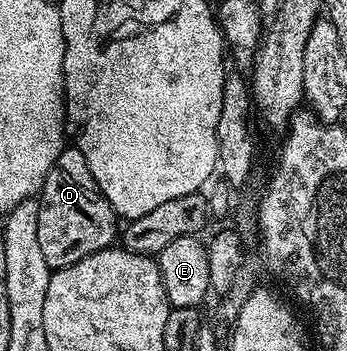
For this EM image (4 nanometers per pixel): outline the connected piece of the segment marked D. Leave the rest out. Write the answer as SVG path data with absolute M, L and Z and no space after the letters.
M66 147L58 155L54 167L44 180L38 194L40 206L38 207L38 244L42 247L42 256L46 258L48 268L55 271L65 269L98 251L109 248L112 241L118 237L118 218L106 195L98 187L94 175L90 175L90 167L86 167L86 155L82 155L79 147Z

